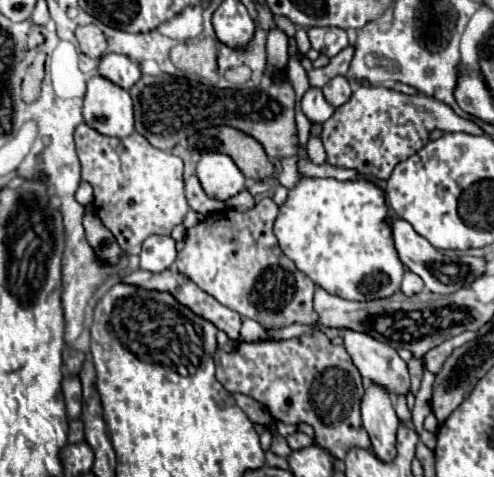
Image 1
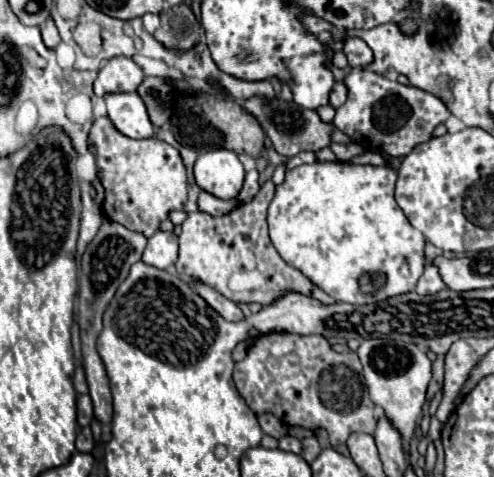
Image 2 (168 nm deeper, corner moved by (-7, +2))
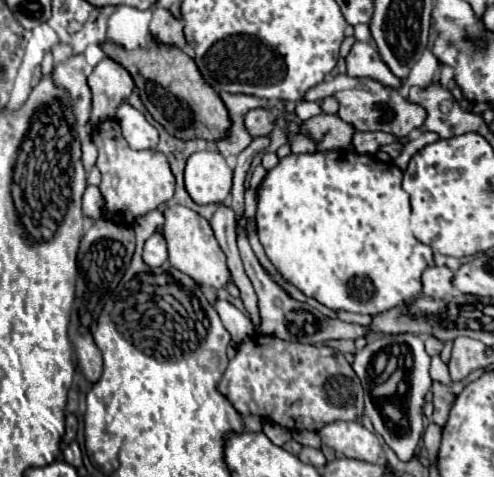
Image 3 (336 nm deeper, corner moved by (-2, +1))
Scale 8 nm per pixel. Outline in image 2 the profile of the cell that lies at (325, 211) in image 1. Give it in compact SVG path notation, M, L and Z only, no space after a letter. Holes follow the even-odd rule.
M312 162L300 164L286 172L286 178L276 186L276 194L268 208L270 240L284 262L300 270L312 284L322 288L338 302L374 304L398 294L412 292L424 272L424 236L418 232L394 200L396 170L362 166L352 162Z

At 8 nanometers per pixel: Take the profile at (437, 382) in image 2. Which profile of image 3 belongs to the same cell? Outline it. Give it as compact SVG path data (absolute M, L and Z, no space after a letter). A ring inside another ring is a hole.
M433 381L433 405L435 405L435 411L433 411L433 421L437 425L445 425L447 421L447 415L451 411L451 405L455 401L455 395L451 393L451 389L439 381Z

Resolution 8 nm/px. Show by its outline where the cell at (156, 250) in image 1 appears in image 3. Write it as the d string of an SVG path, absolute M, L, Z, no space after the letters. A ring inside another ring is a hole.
M153 233L143 247L143 261L151 267L159 267L167 261L167 241L163 241L161 233Z

